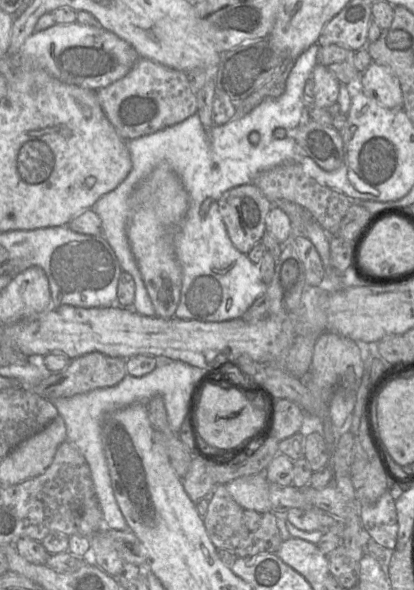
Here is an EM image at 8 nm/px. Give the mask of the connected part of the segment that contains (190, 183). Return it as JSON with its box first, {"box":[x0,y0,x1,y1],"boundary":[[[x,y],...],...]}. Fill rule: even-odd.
{"box":[93,43,320,322],"boundary":[[[315,43],[306,49],[294,62],[294,66],[286,80],[285,90],[276,98],[266,98],[252,111],[245,115],[237,115],[224,125],[214,125],[209,130],[202,125],[197,113],[184,121],[166,127],[152,134],[128,140],[127,148],[132,162],[128,176],[111,192],[101,197],[93,206],[93,210],[102,220],[102,236],[108,241],[115,252],[122,271],[130,274],[135,282],[135,298],[132,309],[146,317],[155,317],[155,309],[146,290],[141,273],[131,251],[127,238],[127,225],[135,211],[135,191],[161,163],[167,163],[181,180],[188,193],[188,210],[175,232],[175,253],[182,269],[181,296],[174,317],[181,320],[197,320],[200,322],[223,322],[242,318],[252,303],[266,291],[266,286],[260,275],[259,268],[253,264],[247,255],[239,252],[232,244],[225,224],[218,209],[217,201],[222,194],[232,188],[251,184],[262,171],[281,165],[281,159],[294,149],[296,140],[292,134],[308,117],[308,109],[304,101],[304,86],[311,78],[313,68],[317,64],[317,53],[320,46]],[[276,128],[287,130],[287,136],[277,139],[273,136]],[[249,134],[259,134],[259,142],[253,145],[249,142]]]}

